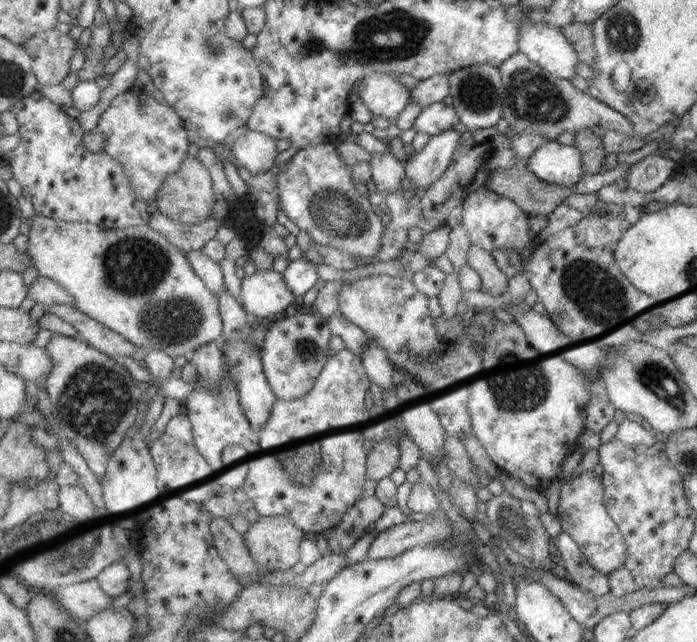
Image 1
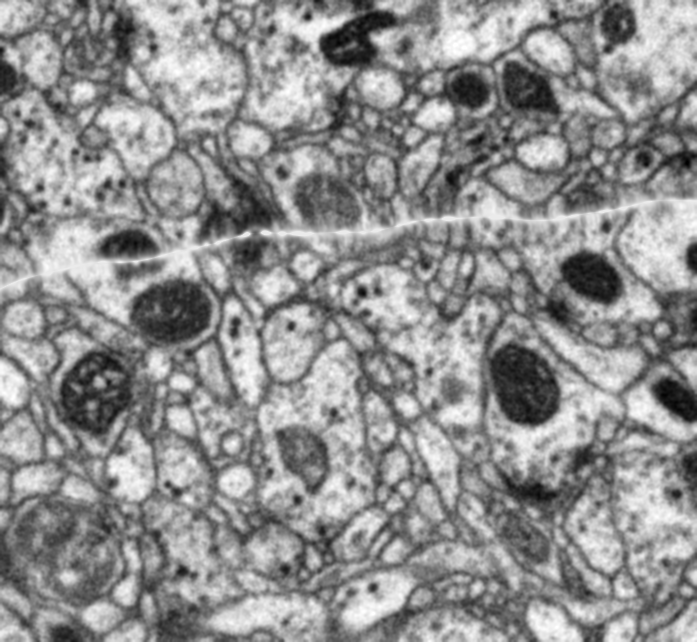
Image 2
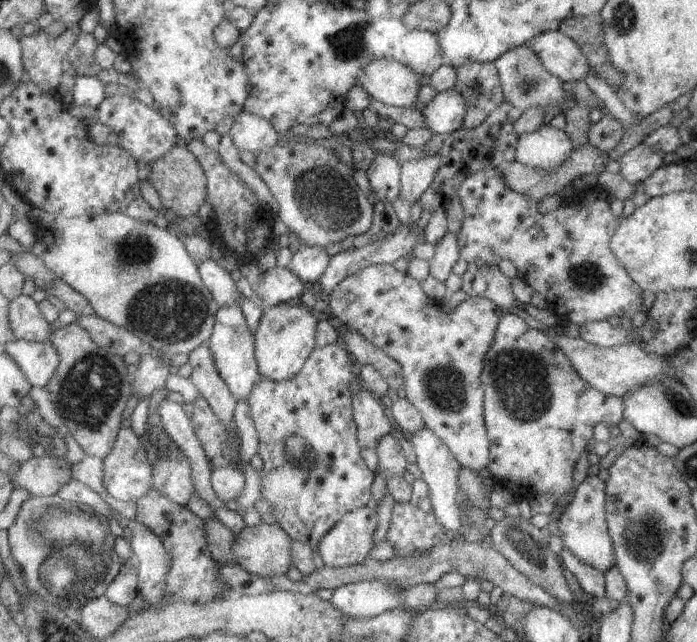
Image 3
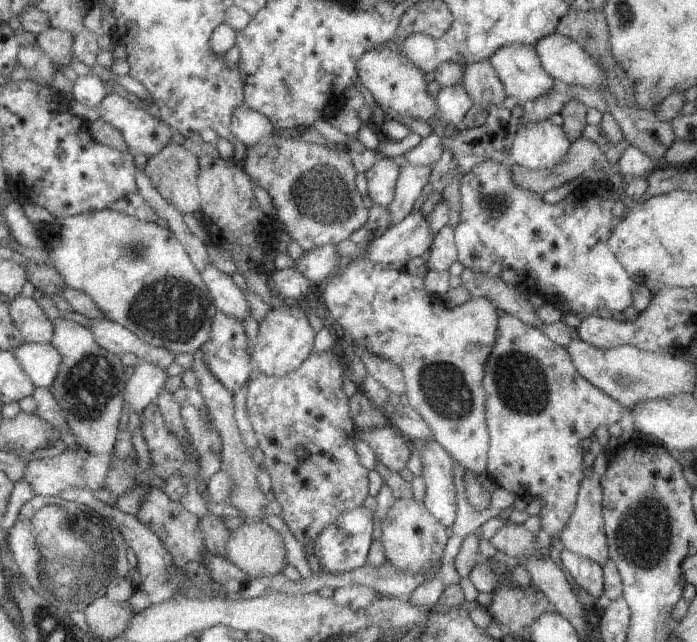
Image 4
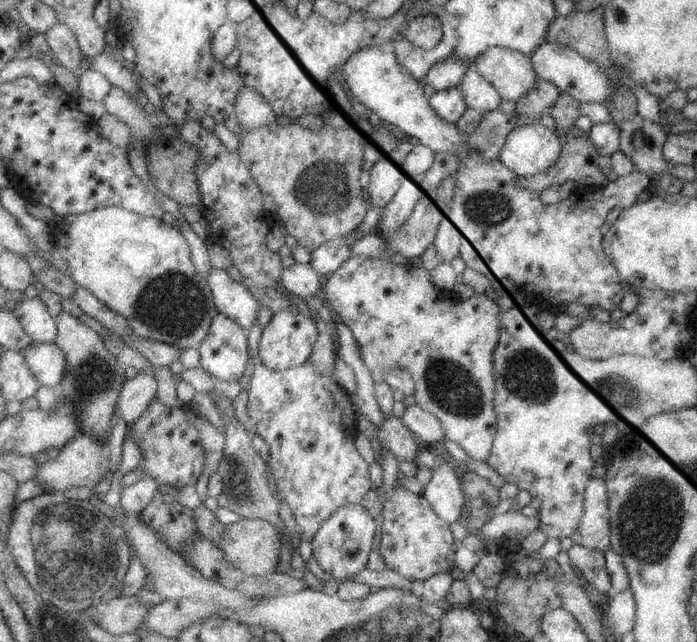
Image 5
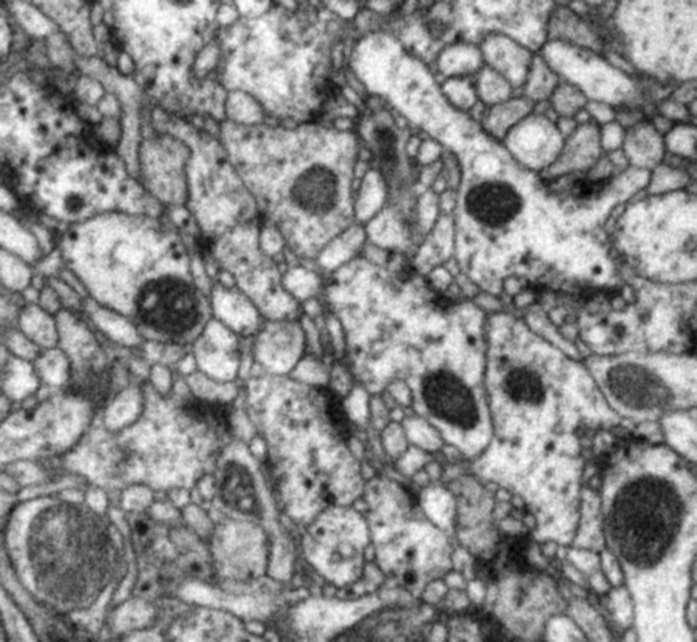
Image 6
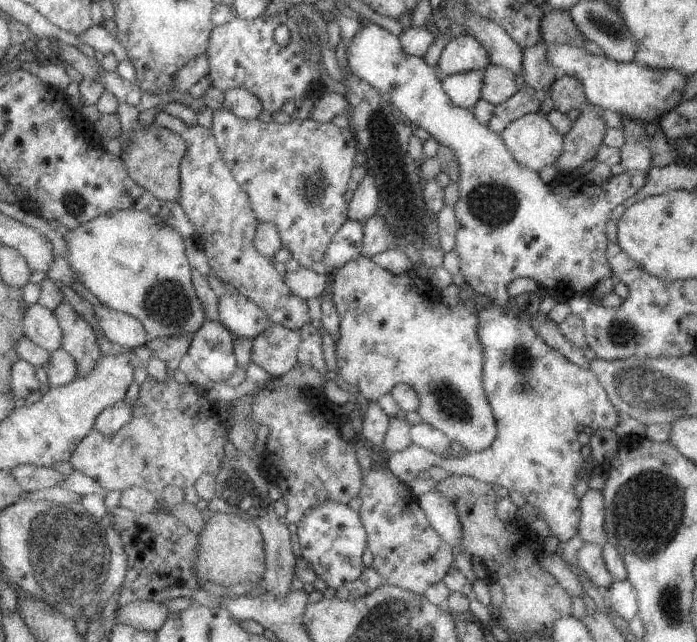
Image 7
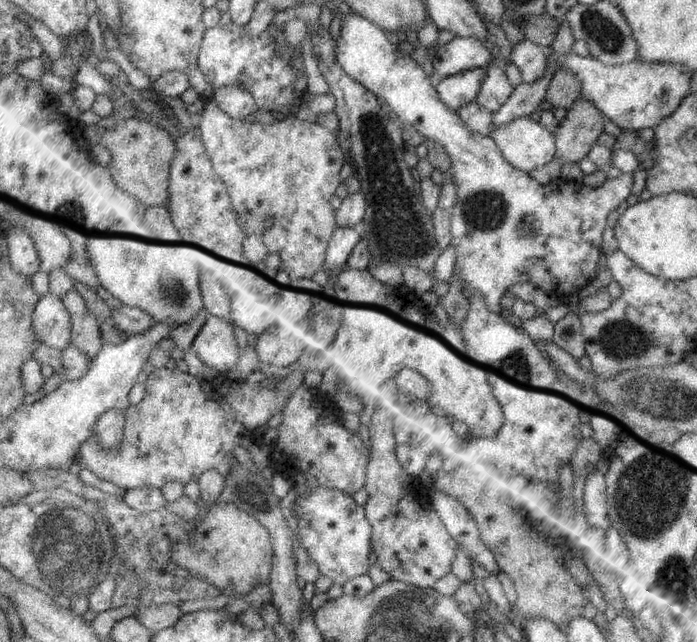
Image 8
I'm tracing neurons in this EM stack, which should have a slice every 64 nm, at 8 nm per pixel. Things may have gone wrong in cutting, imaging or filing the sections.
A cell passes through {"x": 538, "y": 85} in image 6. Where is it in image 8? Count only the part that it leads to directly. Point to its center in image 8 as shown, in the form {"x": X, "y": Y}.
{"x": 530, "y": 60}

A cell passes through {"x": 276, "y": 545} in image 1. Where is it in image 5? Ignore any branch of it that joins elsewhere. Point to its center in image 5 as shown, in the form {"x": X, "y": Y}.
{"x": 253, "y": 545}

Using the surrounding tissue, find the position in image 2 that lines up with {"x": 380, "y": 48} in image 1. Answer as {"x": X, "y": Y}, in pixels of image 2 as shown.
{"x": 375, "y": 46}

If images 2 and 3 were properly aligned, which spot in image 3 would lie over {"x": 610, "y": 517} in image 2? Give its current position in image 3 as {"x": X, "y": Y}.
{"x": 606, "y": 518}

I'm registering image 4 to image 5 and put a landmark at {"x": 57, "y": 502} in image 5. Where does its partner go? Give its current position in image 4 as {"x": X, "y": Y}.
{"x": 55, "y": 504}

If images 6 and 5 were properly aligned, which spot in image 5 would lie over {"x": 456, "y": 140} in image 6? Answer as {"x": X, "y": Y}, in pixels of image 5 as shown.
{"x": 448, "y": 147}

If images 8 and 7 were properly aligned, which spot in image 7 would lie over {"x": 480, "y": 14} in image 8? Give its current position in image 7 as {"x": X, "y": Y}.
{"x": 486, "y": 11}

